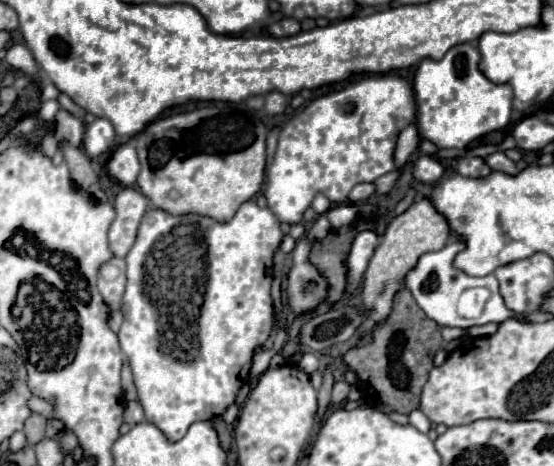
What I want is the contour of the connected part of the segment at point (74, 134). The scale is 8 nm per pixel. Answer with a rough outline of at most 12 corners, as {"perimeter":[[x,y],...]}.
{"perimeter":[[59,109],[53,135],[79,149],[85,125]]}

